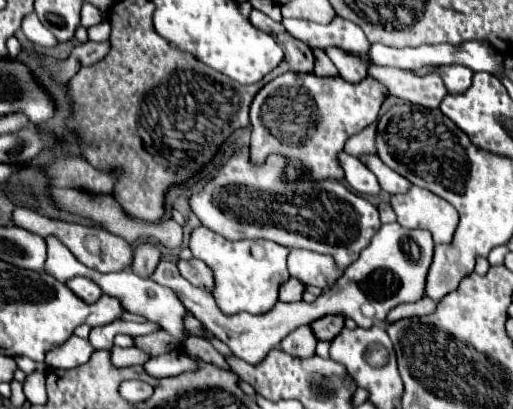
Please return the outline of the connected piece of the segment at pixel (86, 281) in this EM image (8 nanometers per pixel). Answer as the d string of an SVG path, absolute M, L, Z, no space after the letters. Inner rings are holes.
M73 277L73 279L67 281L67 287L69 287L79 299L83 299L83 301L87 301L87 303L95 303L95 301L103 295L103 291L99 289L99 285L97 285L95 281L91 281L89 277Z

